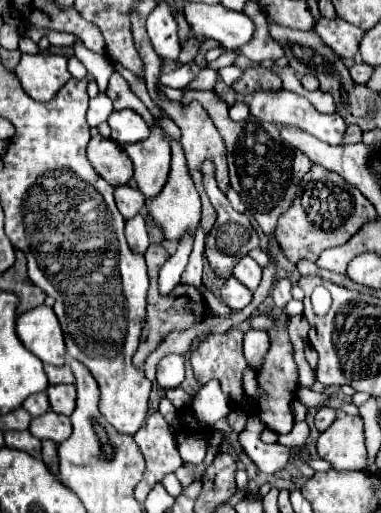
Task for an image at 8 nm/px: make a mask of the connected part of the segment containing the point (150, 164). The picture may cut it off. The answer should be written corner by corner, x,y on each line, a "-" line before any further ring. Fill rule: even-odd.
155,126
145,142
123,146
135,166
135,182
145,198
155,198
161,194
169,170
171,170
171,150
163,136
163,130

